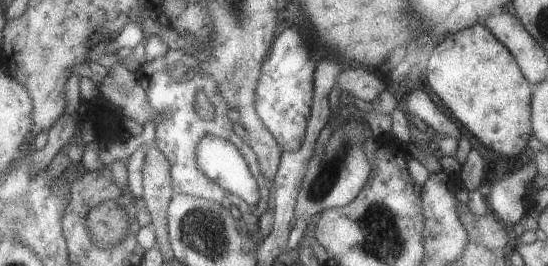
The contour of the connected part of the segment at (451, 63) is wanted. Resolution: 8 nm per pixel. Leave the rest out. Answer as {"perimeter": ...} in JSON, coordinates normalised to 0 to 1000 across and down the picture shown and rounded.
{"perimeter":[[[876,86],[821,120],[788,184],[777,248],[777,312],[801,365],[836,462],[859,500],[883,553],[912,590],[949,594],[964,556],[969,481],[969,323],[953,282],[934,203]]]}

